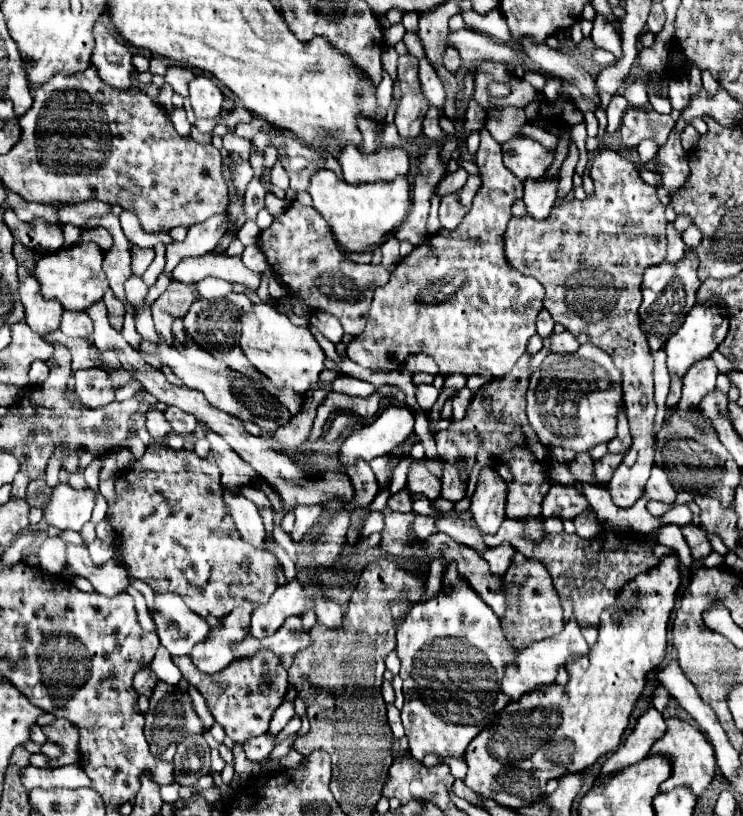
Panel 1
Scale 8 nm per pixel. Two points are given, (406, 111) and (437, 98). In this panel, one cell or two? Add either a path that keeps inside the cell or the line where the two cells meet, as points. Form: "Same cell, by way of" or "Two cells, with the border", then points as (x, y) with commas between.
Two cells, with the border (420, 61), (418, 65), (418, 77), (420, 87), (423, 91), (424, 99), (427, 99), (428, 105), (430, 107)

